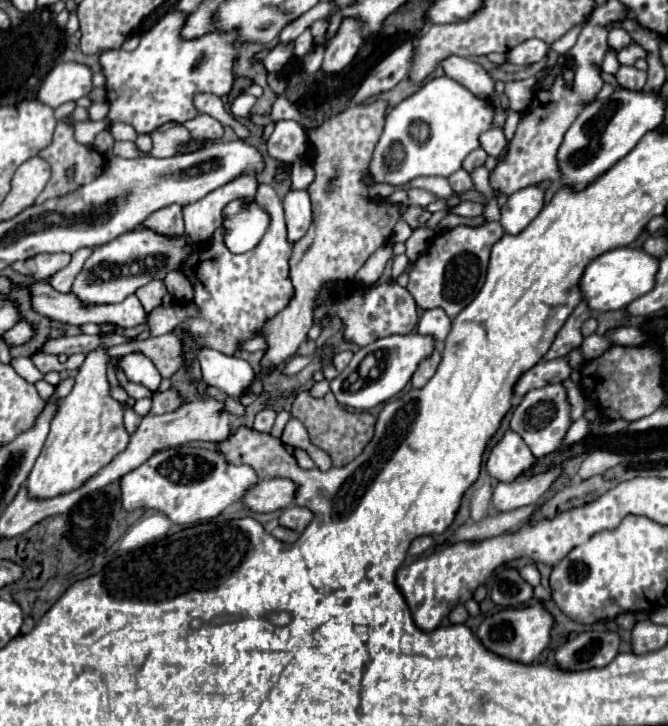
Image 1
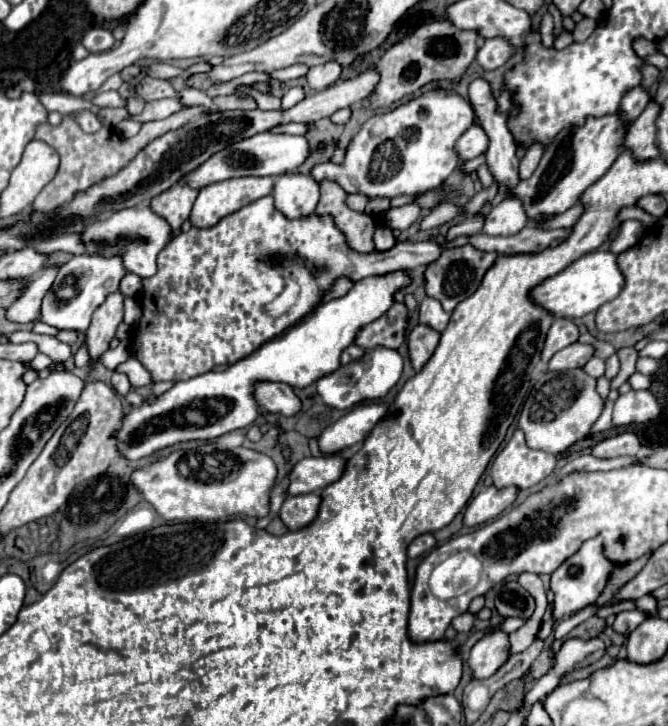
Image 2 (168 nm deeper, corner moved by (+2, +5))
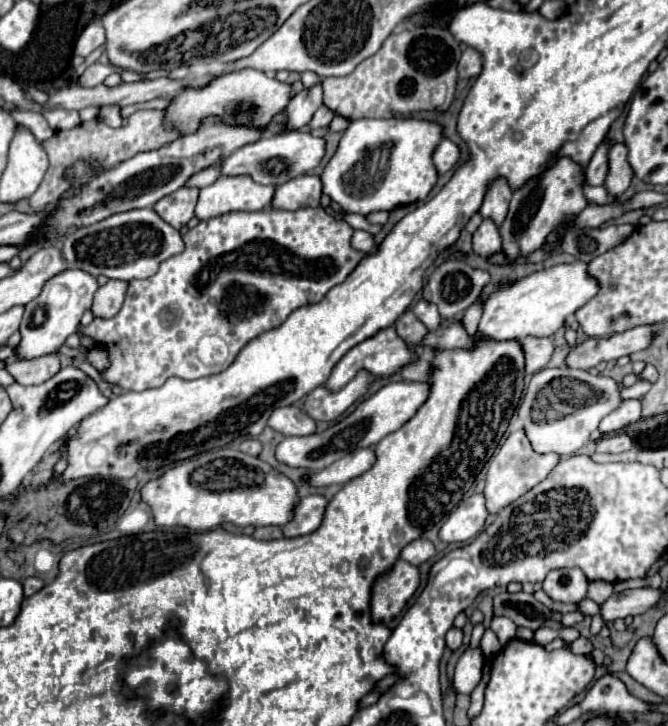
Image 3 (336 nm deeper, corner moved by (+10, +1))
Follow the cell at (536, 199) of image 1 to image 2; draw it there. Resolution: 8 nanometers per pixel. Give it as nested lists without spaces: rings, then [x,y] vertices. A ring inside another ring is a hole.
[[[504,198],[500,204],[492,206],[486,216],[482,232],[488,236],[512,236],[518,234],[528,224],[524,204],[520,198]]]

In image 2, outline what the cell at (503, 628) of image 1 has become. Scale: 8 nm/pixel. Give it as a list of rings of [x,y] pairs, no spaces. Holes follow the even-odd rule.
[[[494,630],[480,638],[468,656],[468,666],[474,678],[490,678],[510,658],[510,640],[504,630]]]

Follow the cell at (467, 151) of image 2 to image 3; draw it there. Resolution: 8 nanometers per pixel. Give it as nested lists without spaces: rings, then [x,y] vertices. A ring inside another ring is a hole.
[[[442,138],[440,146],[436,146],[436,150],[432,154],[432,162],[434,162],[438,174],[448,172],[458,162],[458,158],[460,158],[458,146],[452,140],[448,140],[448,138]]]

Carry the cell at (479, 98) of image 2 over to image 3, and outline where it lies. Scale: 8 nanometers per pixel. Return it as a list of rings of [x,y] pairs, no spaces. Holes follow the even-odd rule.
[[[498,178],[486,192],[486,198],[484,198],[482,208],[480,208],[480,216],[490,218],[494,224],[500,226],[502,220],[506,218],[510,196],[512,196],[512,188],[508,186],[506,180]]]

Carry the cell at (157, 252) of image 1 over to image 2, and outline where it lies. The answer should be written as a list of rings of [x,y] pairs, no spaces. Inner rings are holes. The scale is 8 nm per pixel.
[[[100,254],[72,256],[72,260],[60,268],[56,282],[52,284],[50,292],[42,300],[42,310],[40,310],[42,322],[56,326],[60,330],[82,330],[84,332],[90,326],[92,312],[106,300],[108,294],[118,292],[118,284],[124,276],[126,276],[126,268],[124,268],[120,254],[112,258],[106,258]]]

